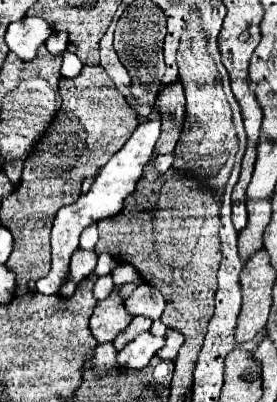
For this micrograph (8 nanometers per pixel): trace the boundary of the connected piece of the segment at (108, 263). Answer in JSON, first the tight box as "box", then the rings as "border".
{"box":[96,253,118,277],"border":[[[102,253],[102,255],[98,255],[98,265],[96,265],[96,275],[98,277],[102,277],[102,275],[108,275],[114,267],[118,265],[117,261],[114,261],[114,257],[112,255],[108,255],[108,253]]]}

